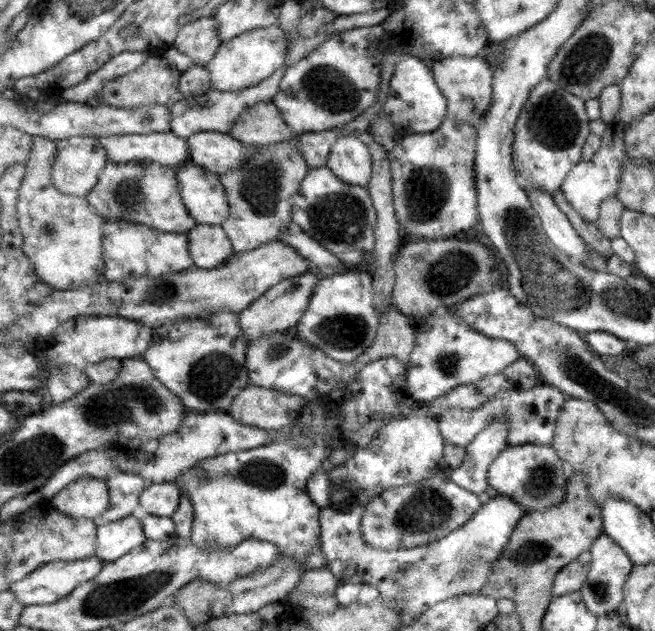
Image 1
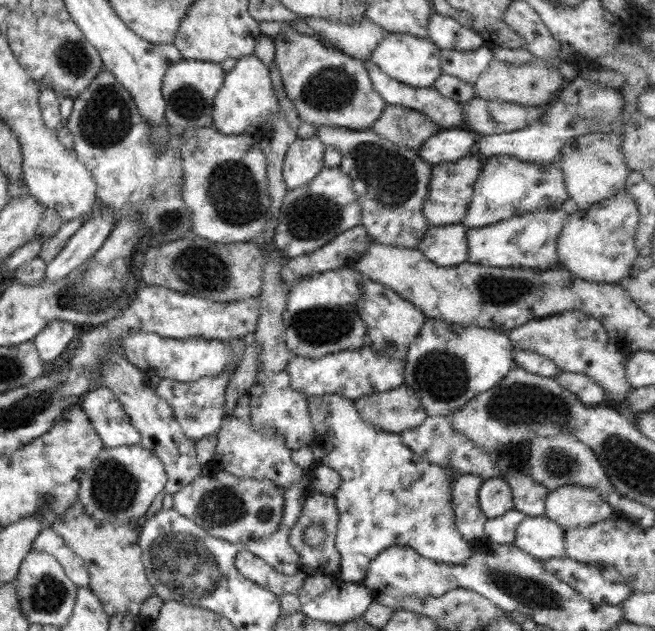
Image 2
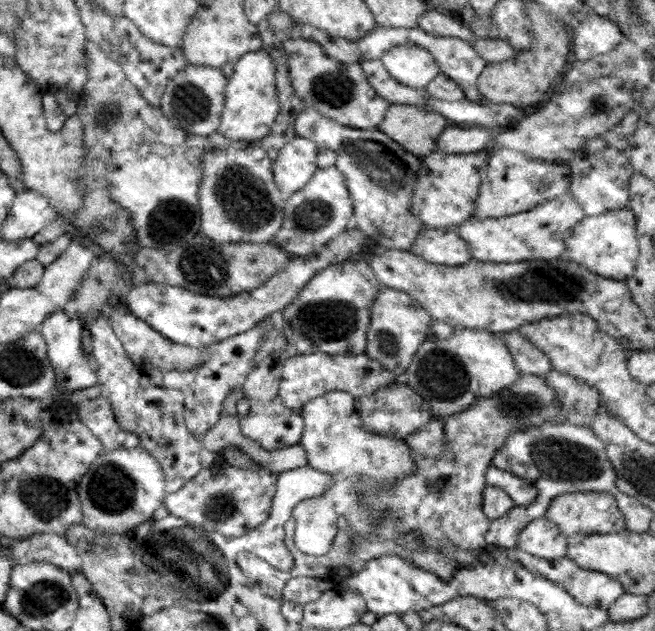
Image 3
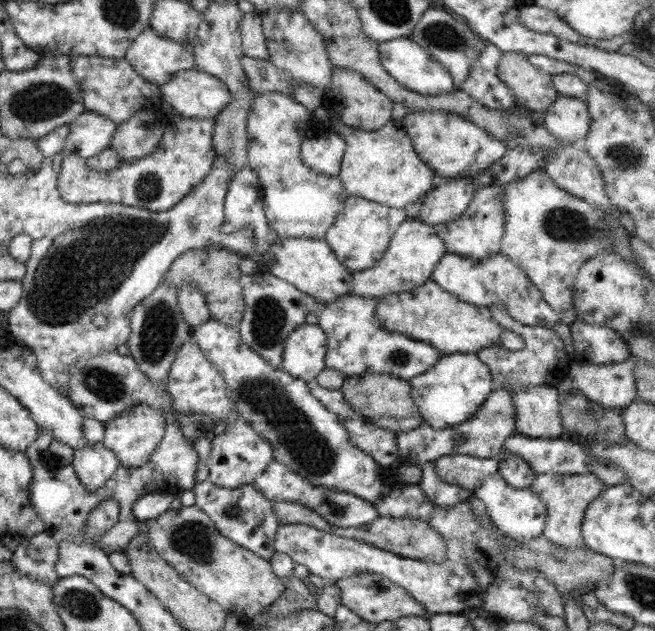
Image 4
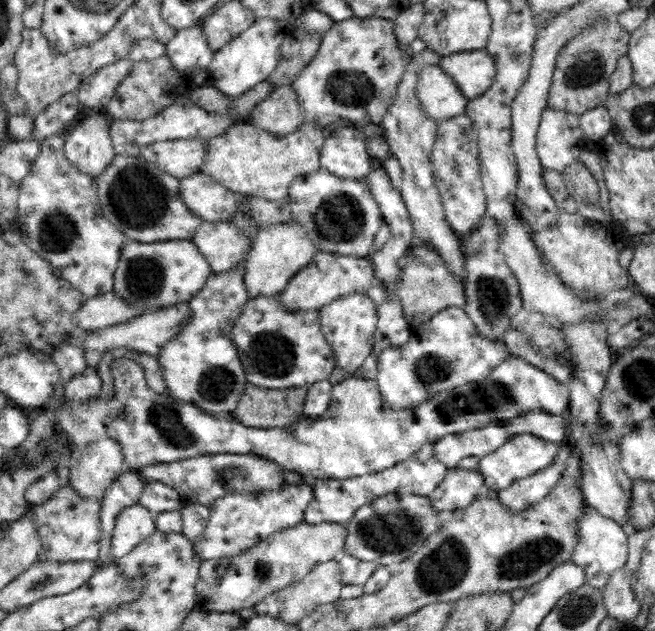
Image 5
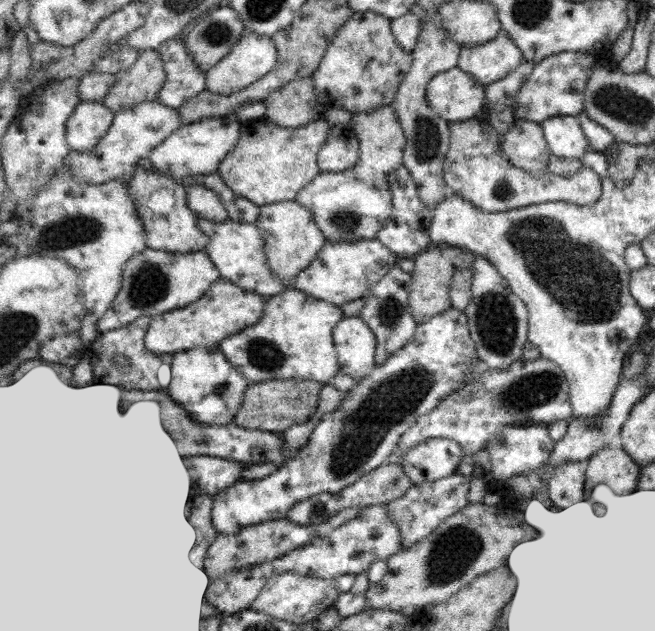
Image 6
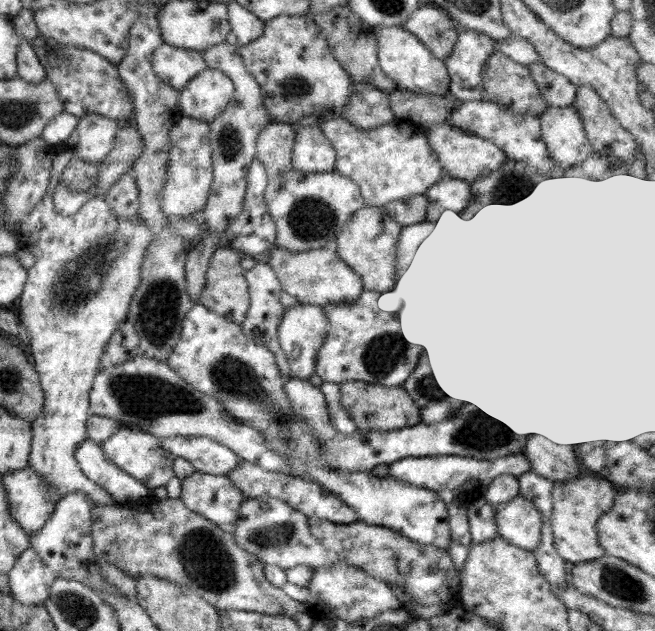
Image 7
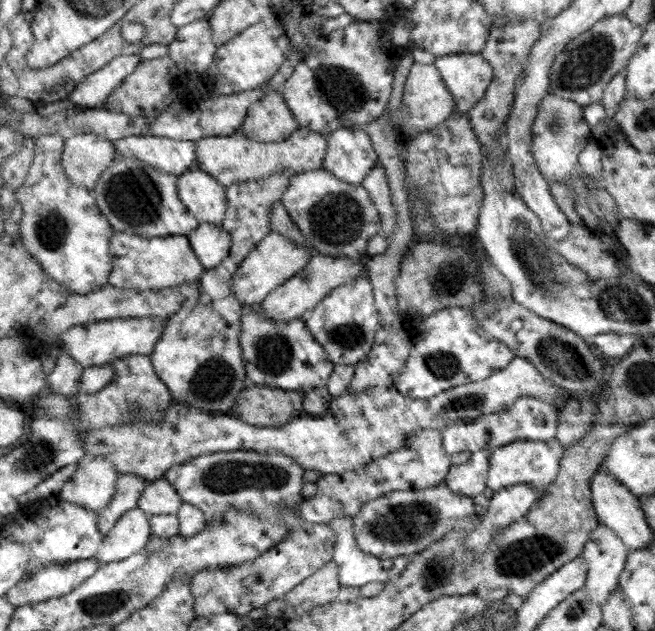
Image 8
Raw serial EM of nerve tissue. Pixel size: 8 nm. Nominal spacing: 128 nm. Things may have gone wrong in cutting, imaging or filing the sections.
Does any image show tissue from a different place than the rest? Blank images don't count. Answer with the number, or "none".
none

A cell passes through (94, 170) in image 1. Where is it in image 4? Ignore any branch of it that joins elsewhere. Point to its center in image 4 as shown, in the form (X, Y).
(567, 119)

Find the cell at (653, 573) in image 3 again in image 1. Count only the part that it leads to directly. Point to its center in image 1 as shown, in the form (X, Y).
(44, 535)

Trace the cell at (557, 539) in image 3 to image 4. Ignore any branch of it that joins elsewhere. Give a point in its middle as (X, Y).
(518, 513)

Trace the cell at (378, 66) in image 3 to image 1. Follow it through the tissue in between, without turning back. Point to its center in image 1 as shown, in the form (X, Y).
(215, 112)

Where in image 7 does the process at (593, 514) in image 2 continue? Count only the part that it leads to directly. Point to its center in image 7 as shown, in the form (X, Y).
(551, 454)

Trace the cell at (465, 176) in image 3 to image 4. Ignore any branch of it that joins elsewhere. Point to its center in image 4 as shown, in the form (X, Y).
(446, 202)

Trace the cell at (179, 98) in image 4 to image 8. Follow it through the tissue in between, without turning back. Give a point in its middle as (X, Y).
(427, 101)

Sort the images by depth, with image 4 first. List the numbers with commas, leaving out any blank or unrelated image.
4, 6, 7, 5, 8, 1, 2, 3

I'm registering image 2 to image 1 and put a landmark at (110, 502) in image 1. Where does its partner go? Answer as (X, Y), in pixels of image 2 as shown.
(544, 502)

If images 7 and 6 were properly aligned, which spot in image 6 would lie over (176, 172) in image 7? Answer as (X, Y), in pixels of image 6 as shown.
(478, 172)

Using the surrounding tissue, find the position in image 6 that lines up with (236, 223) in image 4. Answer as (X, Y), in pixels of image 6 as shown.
(418, 223)

